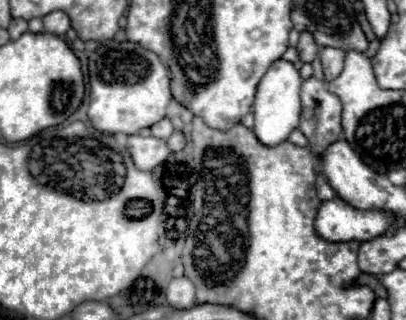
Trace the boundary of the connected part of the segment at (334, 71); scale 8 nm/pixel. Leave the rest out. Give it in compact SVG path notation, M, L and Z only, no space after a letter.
M322 48L320 60L322 60L326 82L332 82L342 72L344 58L346 58L346 52L340 48Z

